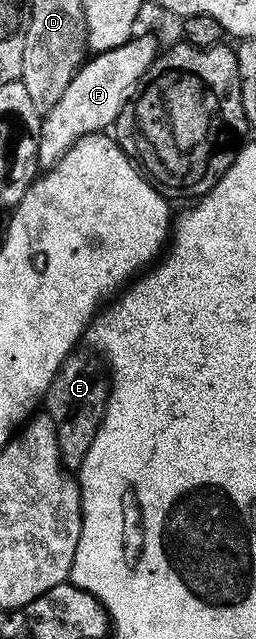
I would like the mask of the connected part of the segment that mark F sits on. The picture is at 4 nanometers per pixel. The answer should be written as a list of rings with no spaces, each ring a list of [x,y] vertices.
[[[137,33],[118,48],[107,49],[86,58],[74,73],[63,97],[59,98],[40,124],[38,164],[45,169],[51,168],[58,159],[64,157],[71,145],[75,145],[77,139],[112,128],[135,93],[143,73],[147,73],[158,54],[156,37]]]

